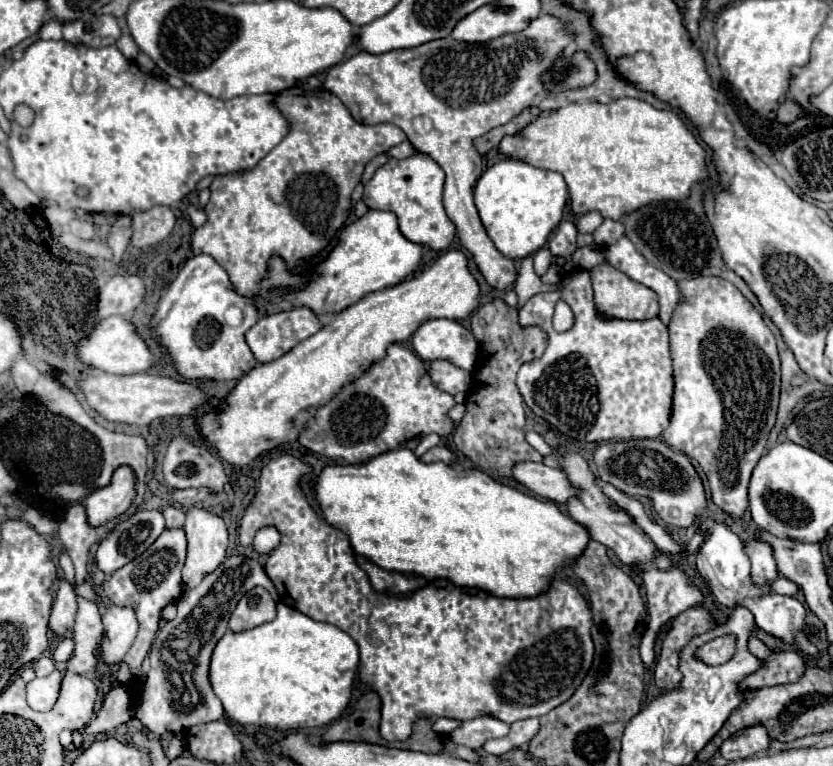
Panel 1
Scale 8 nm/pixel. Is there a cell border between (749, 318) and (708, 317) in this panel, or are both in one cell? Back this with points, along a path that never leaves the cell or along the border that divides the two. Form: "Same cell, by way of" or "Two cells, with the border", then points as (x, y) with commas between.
Same cell, by way of (728, 314)

